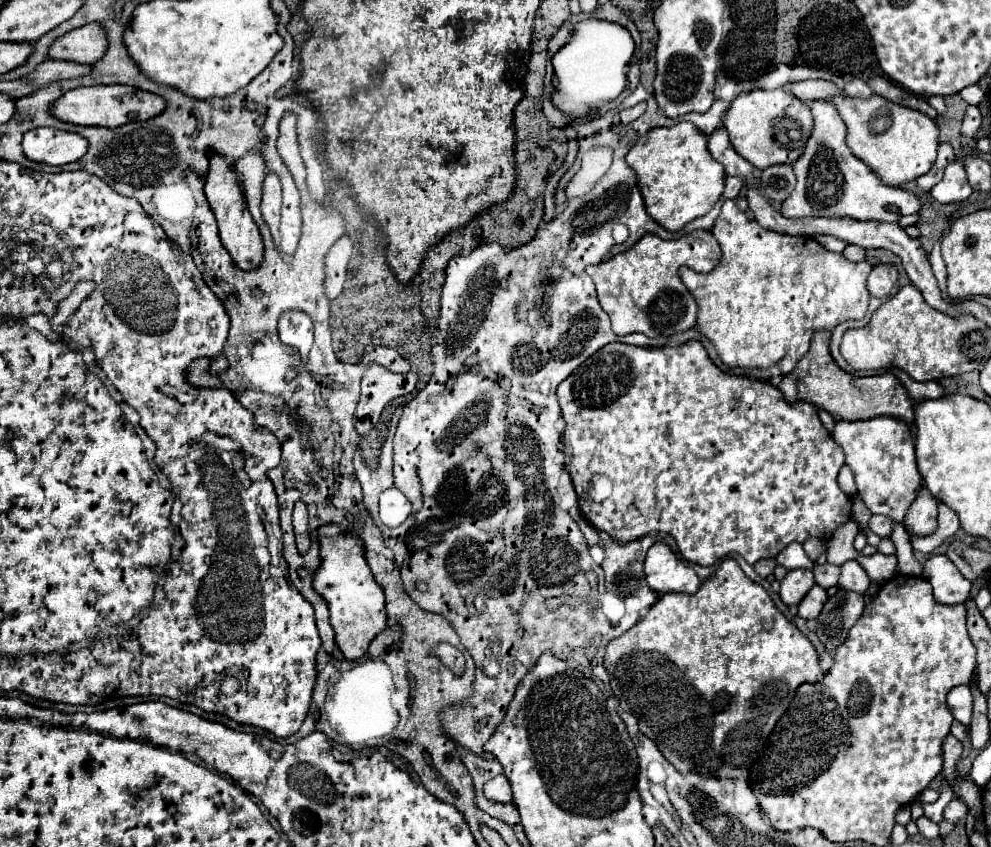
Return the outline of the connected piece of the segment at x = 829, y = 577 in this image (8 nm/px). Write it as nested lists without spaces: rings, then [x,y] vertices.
[[[814,565],[814,579],[820,587],[834,587],[838,585],[838,577],[840,577],[840,567],[838,565]]]

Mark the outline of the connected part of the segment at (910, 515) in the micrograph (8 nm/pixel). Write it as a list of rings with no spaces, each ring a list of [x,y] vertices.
[[[922,487],[918,491],[920,497],[914,499],[914,503],[910,505],[906,517],[904,517],[904,525],[908,527],[908,531],[916,533],[916,535],[928,535],[936,529],[938,521],[938,501],[932,497],[932,493],[928,493],[926,487]]]

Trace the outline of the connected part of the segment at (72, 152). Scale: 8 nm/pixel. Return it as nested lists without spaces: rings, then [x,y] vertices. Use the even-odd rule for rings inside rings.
[[[40,127],[24,133],[22,141],[28,159],[48,165],[66,165],[78,161],[88,151],[88,141],[78,133]]]

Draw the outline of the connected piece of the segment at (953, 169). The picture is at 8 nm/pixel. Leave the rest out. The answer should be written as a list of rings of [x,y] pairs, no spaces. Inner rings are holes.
[[[952,161],[946,171],[944,171],[944,177],[940,183],[936,183],[930,193],[936,201],[940,203],[954,203],[954,201],[966,201],[972,193],[972,185],[968,183],[968,177],[966,177],[966,169],[964,169],[964,163],[962,161]]]

